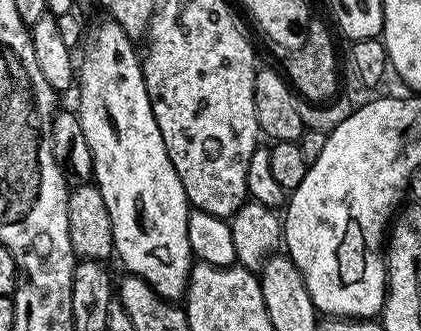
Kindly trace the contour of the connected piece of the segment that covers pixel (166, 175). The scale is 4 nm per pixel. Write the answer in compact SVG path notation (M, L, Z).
M110 17L104 18L104 23L96 29L92 37L90 34L89 39L92 39L92 44L88 47L87 52L84 53L83 60L78 60L77 63L77 91L79 87L79 109L77 108L77 116L80 121L81 129L83 129L85 133L85 141L88 142L89 149L92 151L92 161L94 163L94 182L97 184L101 194L105 197L105 205L109 205L109 217L113 217L113 241L115 242L115 255L117 256L117 259L120 259L120 261L127 266L126 270L130 272L130 274L141 276L141 278L143 278L143 280L145 280L158 295L162 296L163 299L170 299L172 301L182 300L187 294L187 278L189 277L189 273L191 272L191 268L193 266L193 256L191 254L191 246L189 245L189 217L191 216L191 211L189 210L187 194L181 185L181 177L177 177L177 169L173 169L173 161L169 161L169 153L165 153L165 141L161 141L161 129L157 129L157 121L153 117L153 109L149 105L149 93L147 92L145 81L143 80L143 64L141 62L140 52L135 52L136 44L127 36L125 31L121 29L121 25L119 23L114 23Z

